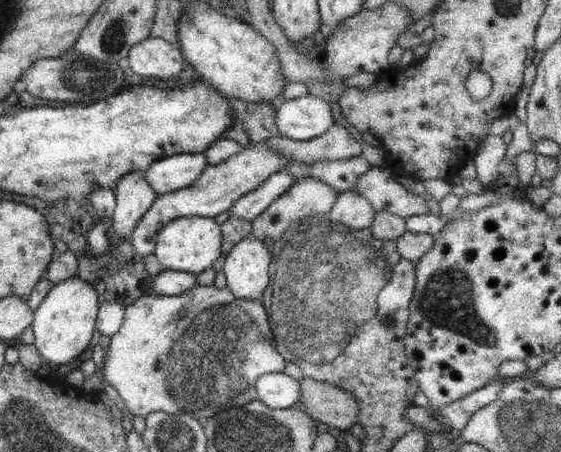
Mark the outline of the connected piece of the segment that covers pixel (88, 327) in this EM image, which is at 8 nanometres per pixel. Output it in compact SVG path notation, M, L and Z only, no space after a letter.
M78 276L54 284L38 309L34 310L31 326L35 335L33 344L38 353L50 364L70 363L72 359L76 359L89 348L94 337L100 306L97 289Z

